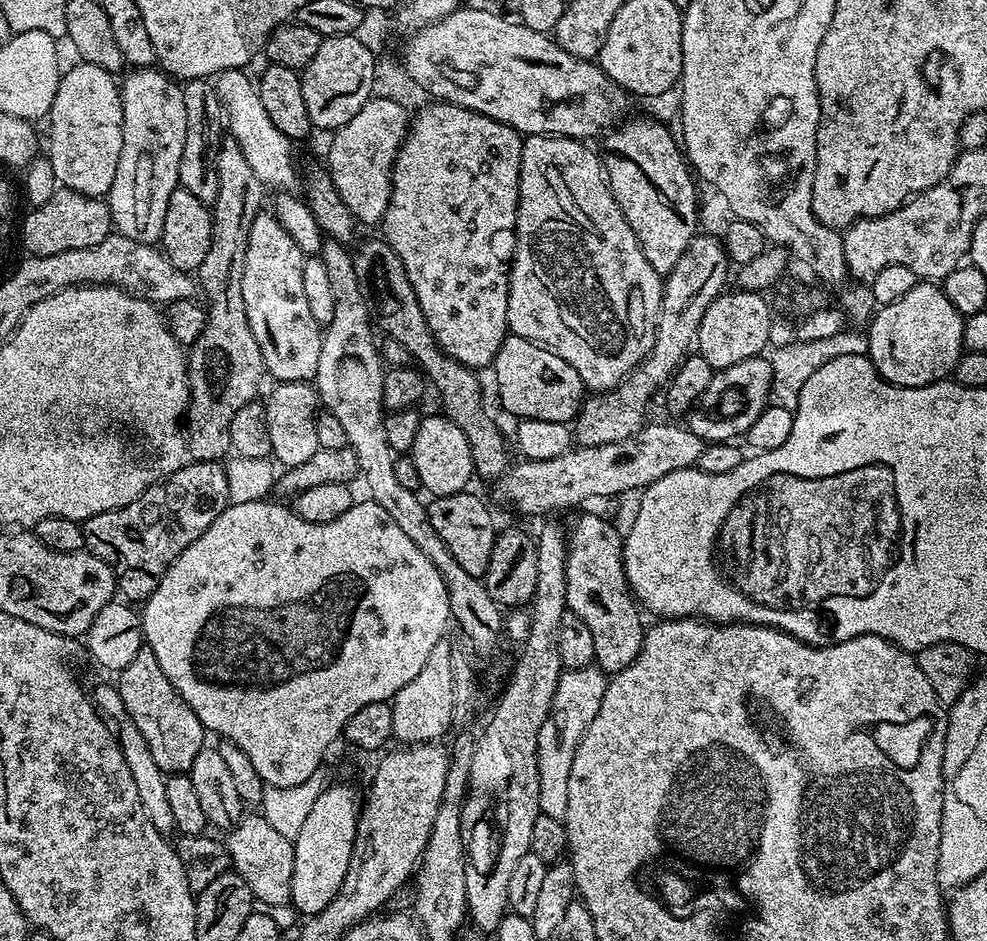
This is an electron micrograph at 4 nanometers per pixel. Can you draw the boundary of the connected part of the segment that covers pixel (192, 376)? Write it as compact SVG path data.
M228 138L221 143L220 147L216 149L216 173L218 174L218 198L210 206L212 214L212 241L210 242L210 250L206 250L206 258L202 262L202 266L198 269L198 288L204 296L209 300L206 304L206 313L208 321L202 330L202 334L198 334L198 338L190 345L186 352L186 363L188 366L188 410L186 413L186 424L189 429L196 428L196 433L191 433L190 448L194 453L195 459L198 460L218 460L223 461L225 457L232 452L232 443L230 442L230 422L234 418L234 414L238 414L238 410L242 410L242 406L246 406L252 400L257 399L261 394L260 383L266 380L266 373L264 370L264 363L262 362L262 350L258 350L258 342L254 342L254 333L250 331L250 322L246 322L246 302L242 302L242 270L246 266L246 242L250 242L250 226L254 226L254 218L262 211L260 204L264 200L264 192L266 193L266 186L258 178L258 174L254 174L254 170L246 163L246 154L242 154L240 147L236 145L236 141Z

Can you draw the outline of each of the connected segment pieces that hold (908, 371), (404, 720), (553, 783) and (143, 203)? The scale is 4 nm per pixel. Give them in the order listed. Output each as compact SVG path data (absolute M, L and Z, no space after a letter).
M917 282L910 294L883 305L867 328L868 359L881 378L903 388L917 388L945 379L964 352L964 317L954 310L943 287L936 282Z
M445 638L430 650L430 658L426 658L426 666L418 670L415 678L410 678L402 690L392 697L392 713L394 726L392 734L401 745L431 744L439 741L440 736L448 732L448 727L454 724L454 670L450 666L450 654L454 647L453 641Z
M592 666L560 673L558 690L552 699L551 713L547 722L540 727L538 734L536 757L540 767L540 811L543 815L563 817L564 805L558 802L558 793L570 778L570 762L580 741L576 726L588 726L588 721L594 718L596 705L602 702L605 683L605 673Z
M155 67L141 68L129 71L129 76L120 84L120 101L122 102L122 154L118 158L118 170L114 170L114 182L110 186L106 203L112 215L113 229L126 238L134 238L134 242L155 245L162 234L162 222L166 222L166 206L170 202L170 194L174 194L180 182L180 163L182 150L186 146L186 102L184 101L183 87L173 77L157 70Z

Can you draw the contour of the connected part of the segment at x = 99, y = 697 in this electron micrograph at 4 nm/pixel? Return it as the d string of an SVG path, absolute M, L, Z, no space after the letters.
M108 684L98 685L96 692L94 691L94 703L105 720L113 725L120 724L120 728L115 729L116 739L120 741L122 756L126 758L126 764L130 766L134 786L138 786L138 802L142 802L142 814L146 814L154 830L162 834L171 833L174 829L174 817L166 795L166 774L150 755L150 748L146 746L146 738L142 738L142 730L138 730L138 726L134 726L134 722L129 720L126 706L122 706L119 687L112 685L111 688Z

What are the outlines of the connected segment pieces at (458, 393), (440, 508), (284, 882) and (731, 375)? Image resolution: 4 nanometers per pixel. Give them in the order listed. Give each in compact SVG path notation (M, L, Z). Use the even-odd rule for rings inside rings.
M377 238L366 241L360 249L355 249L354 259L360 289L367 297L375 327L379 331L381 328L391 343L404 346L423 375L430 381L431 387L433 384L440 391L443 415L447 416L450 422L454 422L454 426L458 426L458 430L466 434L466 442L470 442L470 458L475 475L489 482L499 480L510 468L508 444L504 441L495 418L488 413L488 404L484 401L484 388L476 377L479 375L466 365L451 360L438 347L422 314L422 306L414 294L414 286L410 286L406 266L402 266L402 258L394 254L387 240Z
M472 490L455 492L449 496L437 496L426 504L430 526L438 530L438 538L446 542L450 554L462 565L462 570L471 576L483 578L490 566L490 550L494 550L494 542L498 535L496 520L492 512L472 493Z
M245 814L236 827L227 833L226 843L228 857L232 860L232 868L250 886L253 897L264 904L285 904L292 899L290 878L292 877L293 841L286 839L270 822L266 822L263 814Z
M763 355L751 356L713 375L706 394L686 413L686 427L705 442L732 442L754 426L754 418L768 407L772 396L771 362Z

